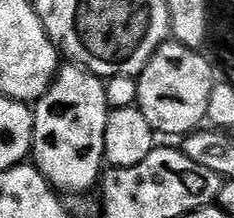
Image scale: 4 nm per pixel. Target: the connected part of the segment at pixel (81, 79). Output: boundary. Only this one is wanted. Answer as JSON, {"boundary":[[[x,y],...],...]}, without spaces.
{"boundary":[[[65,63],[56,81],[34,104],[31,163],[61,194],[76,196],[97,187],[106,168],[106,122],[109,107],[105,81],[80,64]]]}

